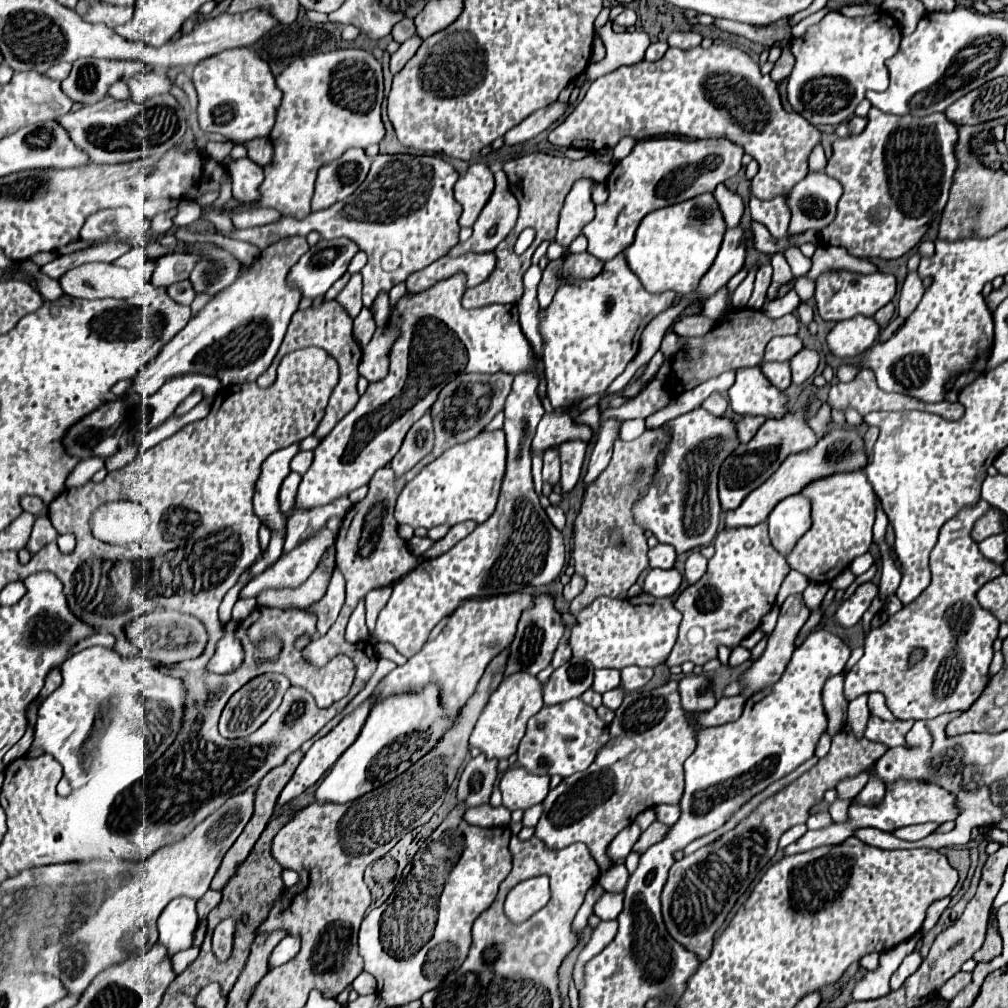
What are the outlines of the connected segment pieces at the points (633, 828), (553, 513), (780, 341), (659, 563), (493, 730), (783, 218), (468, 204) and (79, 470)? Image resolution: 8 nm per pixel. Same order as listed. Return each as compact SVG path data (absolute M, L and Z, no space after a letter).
M633 822L629 828L625 828L621 834L617 834L615 840L609 844L609 850L607 850L609 856L611 856L613 860L625 858L625 856L631 852L633 844L639 840L639 836L641 836L641 828Z
M550 505L545 511L552 524L561 531L566 524L566 516L563 510L558 506Z
M781 336L781 338L773 338L767 344L765 350L765 358L769 362L787 362L791 360L799 350L803 348L803 342L799 340L799 336Z
M657 544L649 550L649 568L669 570L675 564L675 548L667 544Z
M519 672L513 676L505 676L503 682L499 684L499 688L491 694L487 706L483 708L469 744L479 748L489 760L491 758L509 758L511 754L517 752L517 746L525 734L525 726L527 720L537 714L543 708L543 686L537 680L537 676L529 676L527 672Z
M775 196L771 200L757 200L751 198L749 210L755 222L763 224L771 236L775 238L785 238L787 236L787 226L789 226L789 210L783 200L785 196Z
M471 164L455 184L455 200L463 206L461 226L473 226L493 192L493 172L485 164Z
M89 458L89 460L81 460L79 464L77 464L77 468L73 470L73 476L69 476L69 480L67 480L67 484L69 486L81 486L81 484L85 484L85 482L89 482L91 480L91 476L97 472L97 470L101 470L101 468L105 468L105 458Z

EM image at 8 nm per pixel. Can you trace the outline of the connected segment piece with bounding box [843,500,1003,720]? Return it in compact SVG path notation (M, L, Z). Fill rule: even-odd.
M981 500L979 504L973 504L953 520L949 520L939 534L939 542L935 550L931 552L931 574L933 580L929 588L911 604L903 606L897 614L889 616L885 624L879 628L873 628L865 638L865 654L863 658L851 668L851 672L845 676L845 698L855 700L861 694L881 692L885 696L887 708L893 712L897 720L923 720L923 718L937 718L945 712L965 712L973 706L973 702L983 694L983 690L989 684L989 664L993 660L993 642L999 632L999 620L983 610L977 602L977 592L983 584L989 580L995 580L1003 574L1001 564L993 564L987 560L981 552L977 542L971 540L969 532L973 524L989 510L989 504ZM913 650L923 650L923 658L915 664L909 662Z

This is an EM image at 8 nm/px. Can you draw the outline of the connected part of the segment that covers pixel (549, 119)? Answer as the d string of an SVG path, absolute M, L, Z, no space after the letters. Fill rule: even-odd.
M555 100L553 104L549 104L549 108L533 112L533 116L527 116L521 124L517 124L505 134L505 144L519 144L537 136L539 132L547 130L565 112L565 108L567 108L567 102Z

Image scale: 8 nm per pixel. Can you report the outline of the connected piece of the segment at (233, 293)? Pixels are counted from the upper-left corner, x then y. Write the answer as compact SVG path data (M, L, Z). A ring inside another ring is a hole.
M291 236L265 248L231 288L223 290L205 304L187 322L187 326L177 332L165 348L161 348L149 366L137 372L127 394L151 396L165 380L189 372L217 376L223 386L255 382L275 358L289 320L299 306L301 290L287 284L287 274L307 250L307 238L301 236Z

